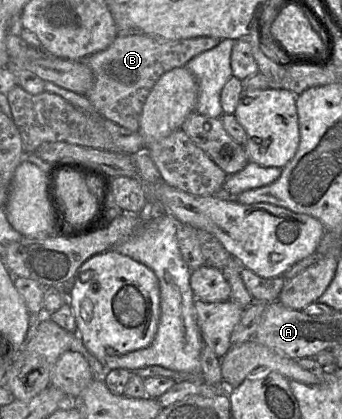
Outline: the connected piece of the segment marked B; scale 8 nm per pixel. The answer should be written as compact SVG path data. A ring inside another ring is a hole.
M118 30L116 39L107 49L84 59L94 76L93 86L85 95L104 118L130 131L139 131L144 102L158 79L174 68L186 66L200 53L216 47L221 40L209 36L170 40Z

